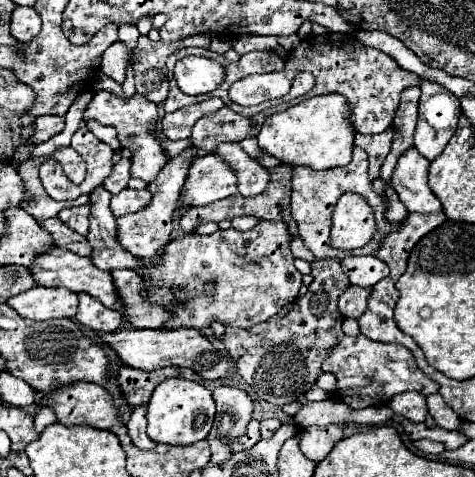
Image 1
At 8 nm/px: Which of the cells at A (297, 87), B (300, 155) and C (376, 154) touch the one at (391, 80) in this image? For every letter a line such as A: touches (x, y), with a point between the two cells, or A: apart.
A: touches (310, 73)
B: touches (345, 102)
C: touches (374, 133)

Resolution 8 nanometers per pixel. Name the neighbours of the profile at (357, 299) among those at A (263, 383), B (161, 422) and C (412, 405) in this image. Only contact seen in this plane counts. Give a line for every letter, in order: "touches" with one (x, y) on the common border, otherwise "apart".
A: touches (337, 302)
B: apart
C: apart

